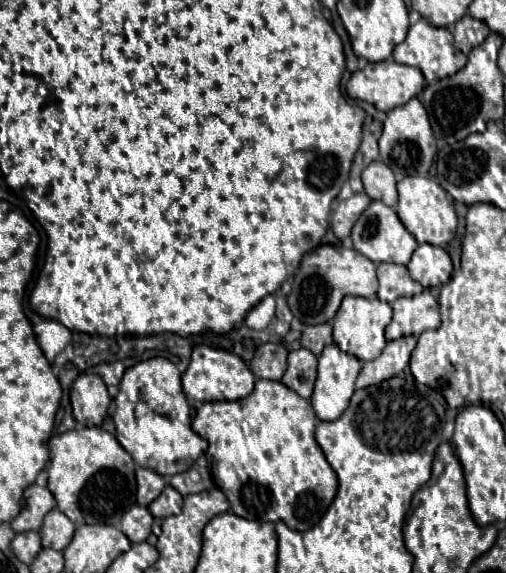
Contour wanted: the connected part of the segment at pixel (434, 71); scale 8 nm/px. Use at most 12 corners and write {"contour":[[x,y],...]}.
{"contour":[[426,19],[394,47],[396,63],[426,83],[460,71],[466,55],[452,33]]}

